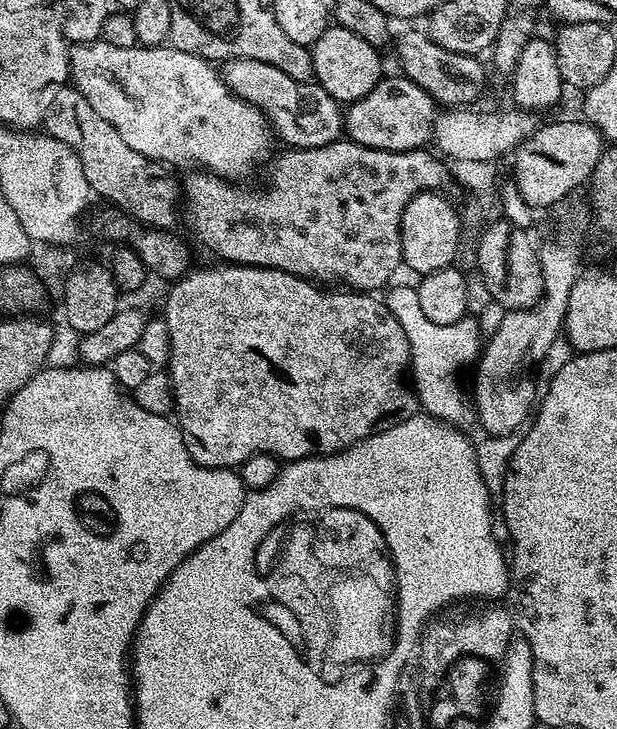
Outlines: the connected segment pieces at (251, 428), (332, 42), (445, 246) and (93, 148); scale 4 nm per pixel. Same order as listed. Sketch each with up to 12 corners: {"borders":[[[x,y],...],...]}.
{"borders":[[[277,268],[167,289],[186,450],[329,456],[417,415],[385,301]],[[330,26],[311,45],[315,83],[341,102],[382,78],[381,49]],[[440,190],[410,198],[402,264],[415,274],[449,267],[460,216]],[[64,86],[43,131],[66,142],[97,197],[175,229],[178,180]]]}

